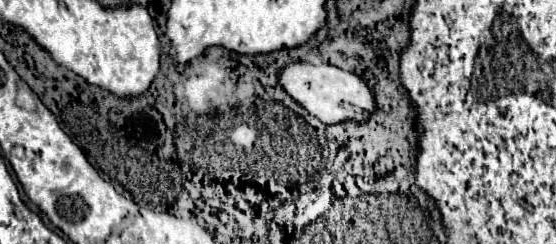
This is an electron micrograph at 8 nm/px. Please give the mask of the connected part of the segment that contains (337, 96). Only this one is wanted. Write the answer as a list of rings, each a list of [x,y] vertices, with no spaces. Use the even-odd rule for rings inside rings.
[[[295,60],[293,64],[285,64],[285,68],[281,68],[277,80],[297,104],[301,104],[309,114],[325,124],[337,124],[343,120],[363,122],[375,110],[373,90],[359,76],[331,64],[311,64],[309,60]]]

